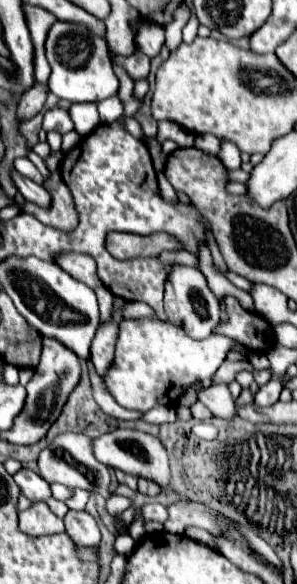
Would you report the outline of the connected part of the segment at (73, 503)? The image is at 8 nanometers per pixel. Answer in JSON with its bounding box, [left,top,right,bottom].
[65,488,91,510]

